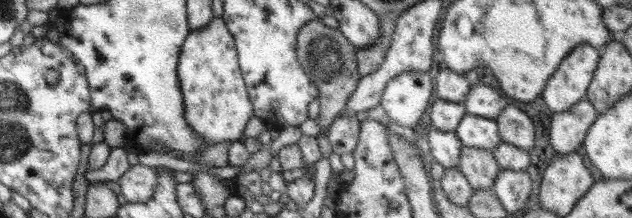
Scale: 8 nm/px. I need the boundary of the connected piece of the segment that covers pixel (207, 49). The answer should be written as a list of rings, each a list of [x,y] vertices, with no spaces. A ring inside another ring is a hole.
[[[213,17],[207,26],[187,35],[178,59],[177,80],[183,95],[185,122],[207,146],[242,137],[254,111],[239,70],[233,35],[222,17]]]

